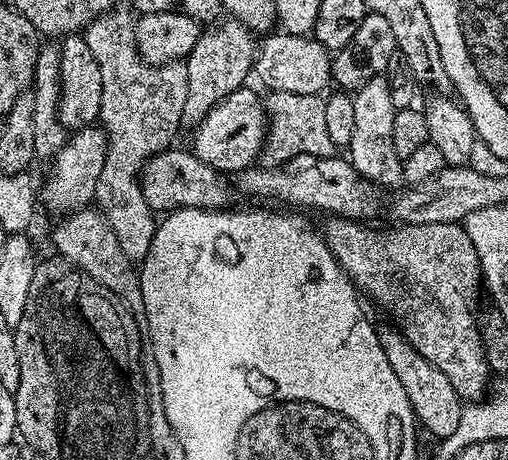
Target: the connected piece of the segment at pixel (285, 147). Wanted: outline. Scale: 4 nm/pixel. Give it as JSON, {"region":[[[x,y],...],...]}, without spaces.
{"region":[[[269,91],[264,100],[267,116],[265,143],[259,156],[262,164],[278,167],[296,155],[331,155],[335,148],[327,137],[327,125],[323,121],[324,98],[321,95],[300,95],[286,91]]]}

